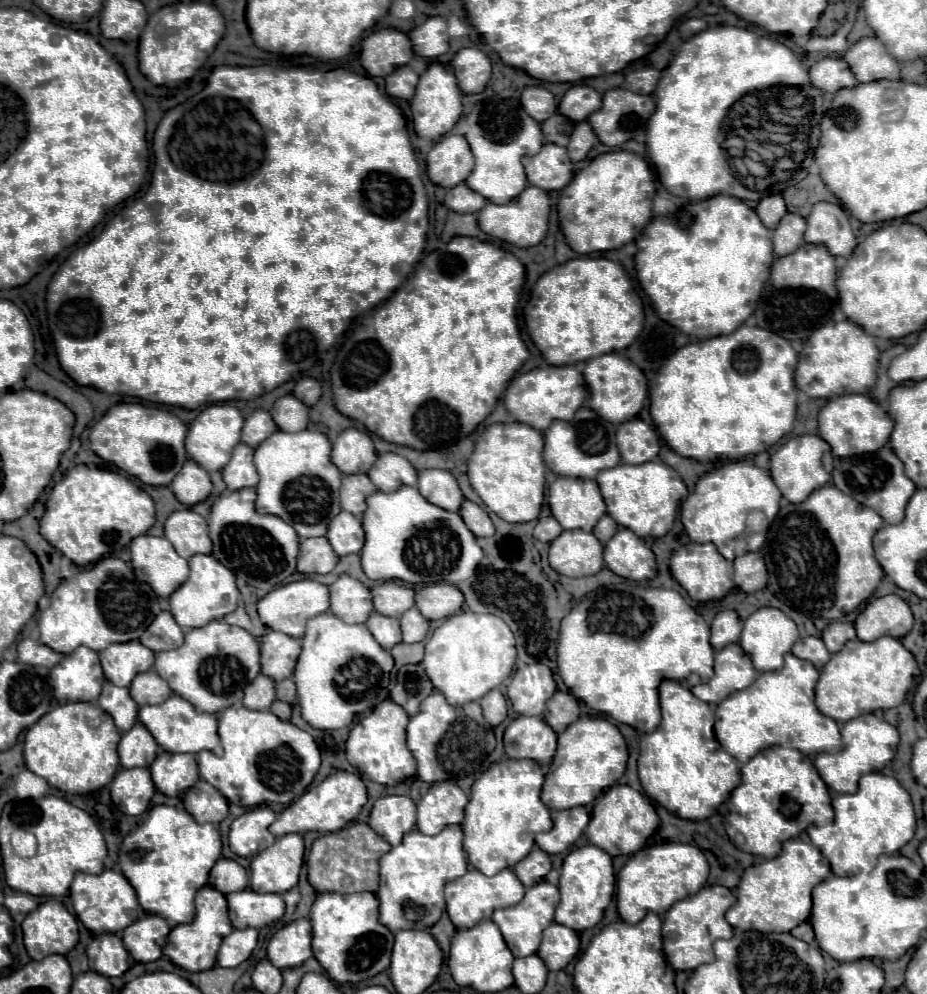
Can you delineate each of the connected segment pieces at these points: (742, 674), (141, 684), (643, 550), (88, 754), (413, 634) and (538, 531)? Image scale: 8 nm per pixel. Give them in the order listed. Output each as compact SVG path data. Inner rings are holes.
M738 643L728 645L714 655L714 677L706 683L692 685L690 691L712 705L718 705L722 699L726 699L730 693L746 689L756 679L756 669L742 653L742 647Z
M150 669L134 677L130 685L130 695L142 707L142 705L154 705L166 701L166 697L172 695L172 689L166 685L166 681L162 681L162 677L158 677L158 673Z
M624 527L606 543L604 561L610 571L632 581L648 581L658 573L652 549L646 547L644 539Z
M68 703L52 709L40 717L24 737L24 761L26 767L44 777L52 787L82 795L100 787L106 787L120 767L118 747L120 733L112 717L92 703Z
M408 609L402 617L400 617L400 625L402 625L402 639L404 643L418 643L426 637L428 633L428 621L426 617L422 617L422 613L418 613L418 609Z
M554 517L538 519L538 525L534 527L534 537L538 541L544 541L544 543L554 541L560 533L562 533L562 525L558 525L558 521Z

